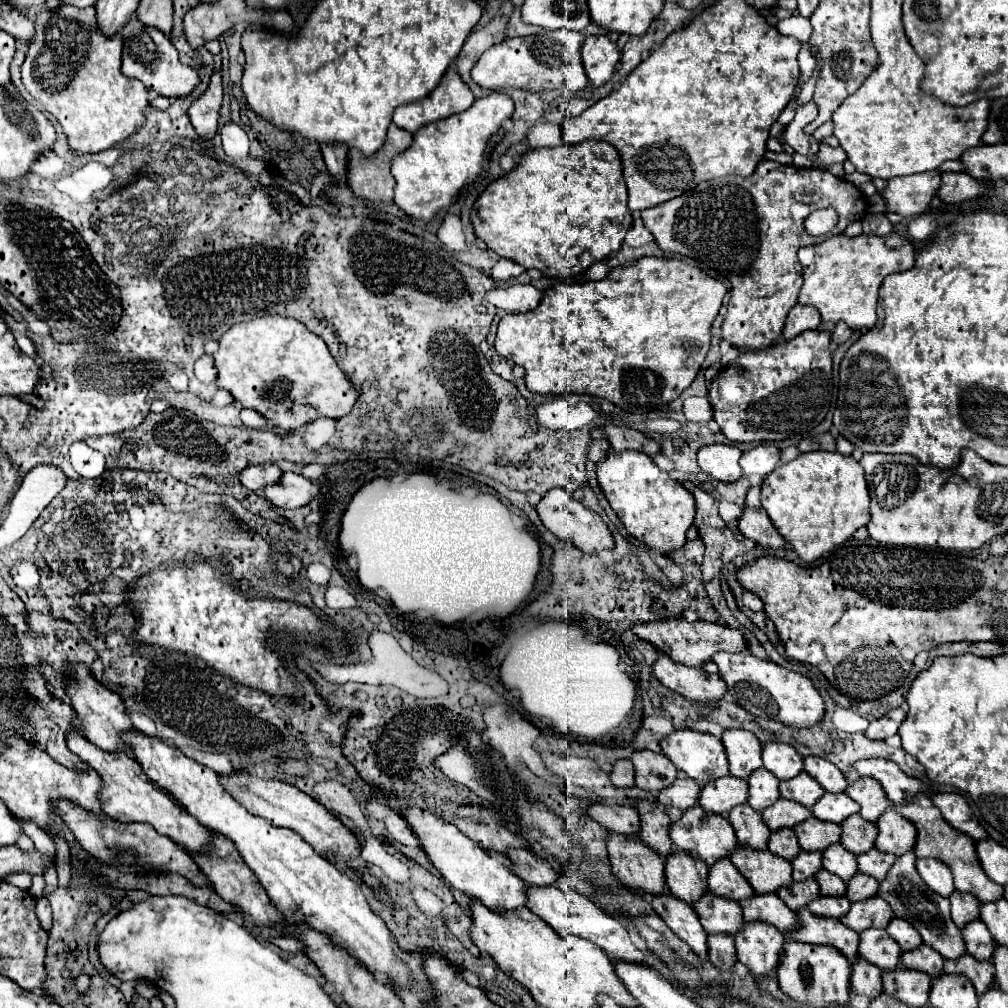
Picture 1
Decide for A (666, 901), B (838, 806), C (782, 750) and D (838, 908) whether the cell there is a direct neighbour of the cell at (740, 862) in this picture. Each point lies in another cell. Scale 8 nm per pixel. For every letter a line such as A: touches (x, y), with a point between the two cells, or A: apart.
A: apart
B: apart
C: apart
D: apart

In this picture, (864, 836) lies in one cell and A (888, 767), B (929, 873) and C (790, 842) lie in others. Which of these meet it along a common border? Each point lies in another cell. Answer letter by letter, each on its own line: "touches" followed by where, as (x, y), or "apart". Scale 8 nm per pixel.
A: apart
B: apart
C: apart

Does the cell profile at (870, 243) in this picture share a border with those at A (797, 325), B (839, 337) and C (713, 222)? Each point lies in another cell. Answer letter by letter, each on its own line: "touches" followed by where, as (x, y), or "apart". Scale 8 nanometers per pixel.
A: touches (813, 307)
B: touches (846, 324)
C: touches (801, 266)

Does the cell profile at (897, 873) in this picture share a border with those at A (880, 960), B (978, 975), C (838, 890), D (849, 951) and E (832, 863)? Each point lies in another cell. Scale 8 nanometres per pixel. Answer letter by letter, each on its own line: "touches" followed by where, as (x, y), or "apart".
A: apart
B: touches (956, 961)
C: apart
D: apart
E: apart

